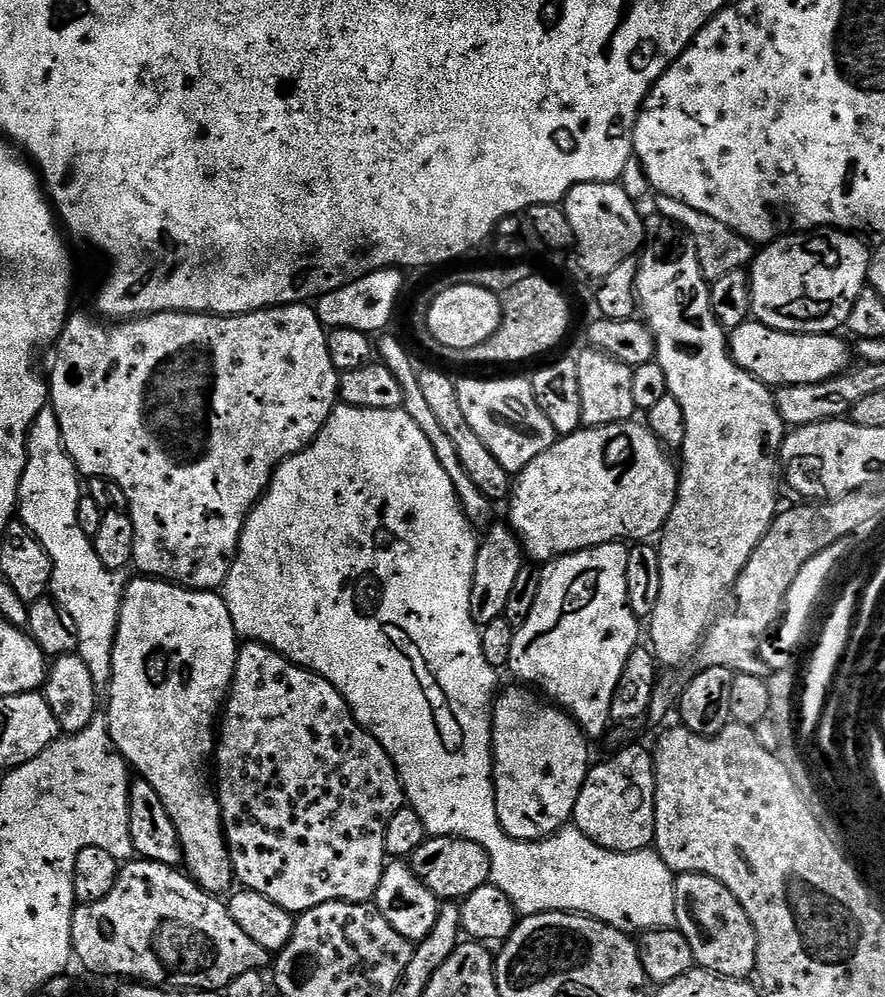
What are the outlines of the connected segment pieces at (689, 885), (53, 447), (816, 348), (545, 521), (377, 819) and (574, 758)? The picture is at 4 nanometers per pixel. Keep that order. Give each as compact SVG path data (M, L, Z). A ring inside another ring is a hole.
M676 876L676 928L690 942L693 961L707 972L730 980L751 977L756 970L756 931L738 898L709 876Z
M45 406L32 423L28 431L28 461L26 470L22 474L20 483L20 498L18 501L18 516L22 523L32 531L42 542L46 554L52 559L52 586L51 595L74 618L78 626L78 642L80 643L78 655L90 670L90 678L94 678L97 689L107 689L112 680L112 655L116 640L116 627L120 617L120 607L124 601L126 576L124 572L112 572L102 566L98 554L94 550L91 539L82 534L82 526L78 526L78 506L80 496L78 492L81 473L76 470L76 463L68 456L64 448L64 439L60 433L60 423L56 412L50 406Z
M750 318L742 326L731 329L727 341L728 351L731 352L735 364L742 366L742 370L746 370L763 384L779 390L789 384L822 382L840 375L841 372L847 372L850 367L848 344L839 340L840 338L836 334L799 336L793 332L779 332L761 324L755 318Z
M636 423L581 427L579 432L559 437L550 450L538 454L538 458L515 477L507 519L529 561L556 560L603 544L648 542L663 532L670 510L674 510L680 485L678 464L668 457L669 449L660 443L651 428Z
M245 643L236 654L234 678L226 707L222 712L222 723L218 728L214 753L214 780L218 785L220 813L224 819L224 837L228 843L232 875L239 883L240 880L244 883L241 885L247 891L266 894L270 902L278 902L278 906L293 914L308 912L314 906L322 906L335 900L351 904L367 904L375 897L378 882L382 882L382 874L386 867L384 854L386 822L394 818L398 809L405 807L404 786L384 747L373 738L367 728L357 722L352 715L351 706L344 700L344 695L326 678L306 668L298 667L291 660L287 660L281 652L275 652L265 644Z
M515 687L499 693L492 714L492 774L498 822L505 834L515 840L546 840L572 820L576 799L590 767L589 741L563 708L556 707L555 703L527 687Z

